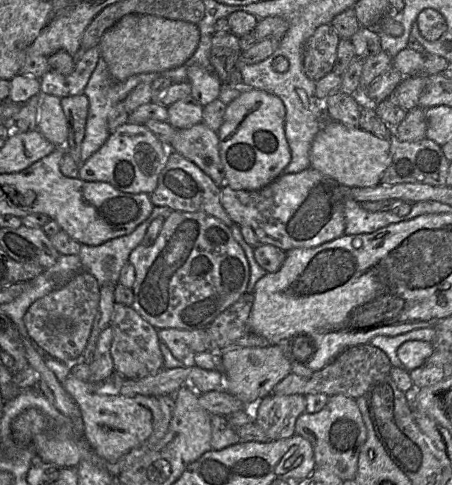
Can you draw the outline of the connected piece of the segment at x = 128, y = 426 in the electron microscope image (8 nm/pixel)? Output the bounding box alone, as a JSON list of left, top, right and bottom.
[64,375,161,461]

